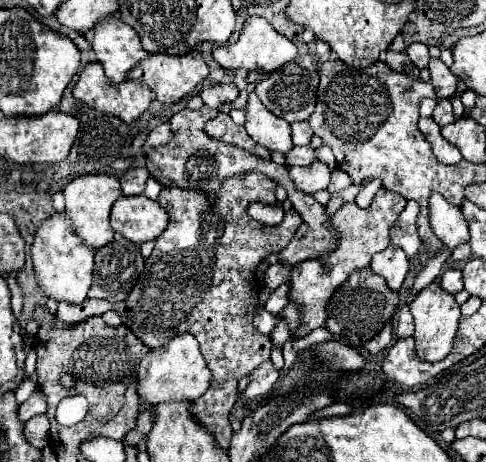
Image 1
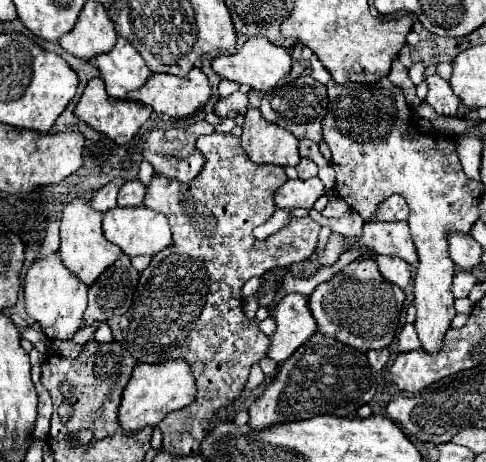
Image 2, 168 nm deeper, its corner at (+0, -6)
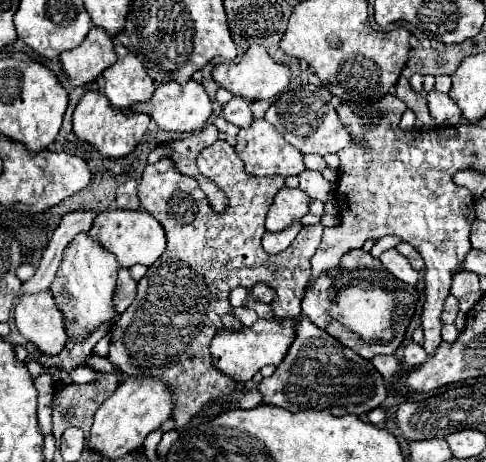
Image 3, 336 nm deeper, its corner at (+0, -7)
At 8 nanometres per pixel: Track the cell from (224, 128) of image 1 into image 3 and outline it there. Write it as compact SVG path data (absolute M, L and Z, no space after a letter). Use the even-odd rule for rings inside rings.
M216 141L212 147L206 147L198 157L198 169L212 179L228 197L230 197L230 209L228 213L216 213L206 195L200 191L198 181L194 177L182 175L172 159L160 159L154 165L146 165L142 179L138 183L138 197L144 207L162 227L168 239L168 247L160 259L152 267L148 267L148 273L138 281L138 295L134 303L120 315L120 319L114 323L110 335L110 355L108 361L116 365L126 375L142 375L142 377L158 377L162 383L166 383L172 389L174 399L174 411L172 417L176 421L176 427L186 425L206 403L212 399L230 395L236 389L236 383L230 381L226 375L214 369L210 361L210 341L216 335L220 327L240 329L242 325L238 319L230 315L230 301L228 295L236 287L252 289L258 283L268 285L276 291L276 296L271 302L274 317L283 318L299 317L301 313L301 301L306 285L310 281L310 259L316 253L322 237L322 223L302 227L292 242L292 245L278 253L268 255L264 253L260 245L260 237L264 233L264 219L270 209L270 201L274 195L284 187L284 177L250 177L242 161L238 159L232 145L226 141Z

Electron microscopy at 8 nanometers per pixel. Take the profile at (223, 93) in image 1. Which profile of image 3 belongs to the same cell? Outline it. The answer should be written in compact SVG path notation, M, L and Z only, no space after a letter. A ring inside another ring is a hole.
M232 97L226 105L224 105L224 111L222 111L222 117L228 121L228 123L234 123L238 125L240 129L244 127L250 127L252 123L252 109L250 109L250 103L242 97Z

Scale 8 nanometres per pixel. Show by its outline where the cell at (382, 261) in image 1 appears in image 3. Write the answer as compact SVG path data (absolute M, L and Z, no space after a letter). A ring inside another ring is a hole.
M396 249L384 251L378 259L380 259L382 265L384 265L394 277L398 277L400 281L404 281L404 283L408 283L408 285L416 285L416 283L418 283L420 273L414 271L414 269L410 267L408 259L406 259L404 255L400 255Z

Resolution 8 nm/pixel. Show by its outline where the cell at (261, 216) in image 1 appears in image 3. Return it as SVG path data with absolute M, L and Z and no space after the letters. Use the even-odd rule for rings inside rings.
M294 223L294 227L288 227L288 231L280 231L280 233L264 233L262 237L262 247L266 253L282 253L298 235L298 231L302 229L300 223Z

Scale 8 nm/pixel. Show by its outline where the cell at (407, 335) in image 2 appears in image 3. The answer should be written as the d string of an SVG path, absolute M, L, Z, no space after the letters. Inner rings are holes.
M412 341L410 345L404 347L404 361L406 361L406 365L418 367L418 365L422 365L426 359L428 359L428 355L426 355L426 351L424 351L418 343Z

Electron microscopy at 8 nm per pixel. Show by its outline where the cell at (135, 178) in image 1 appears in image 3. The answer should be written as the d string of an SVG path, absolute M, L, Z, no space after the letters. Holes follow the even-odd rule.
M130 179L130 181L126 181L124 185L118 187L116 205L118 205L118 209L138 209L140 207L138 183L134 179Z

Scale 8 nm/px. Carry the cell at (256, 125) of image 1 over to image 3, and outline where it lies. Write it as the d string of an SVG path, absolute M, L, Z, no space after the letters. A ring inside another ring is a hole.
M254 119L248 129L240 129L234 149L238 157L244 161L246 173L252 177L270 177L270 175L288 177L288 175L300 175L304 171L302 153L290 147L290 143L286 143L282 135L278 135L278 131L270 123L266 123L266 119Z

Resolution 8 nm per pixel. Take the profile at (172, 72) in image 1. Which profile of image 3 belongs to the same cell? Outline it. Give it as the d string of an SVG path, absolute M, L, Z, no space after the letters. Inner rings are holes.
M188 81L184 85L180 83L162 83L156 87L152 99L144 101L144 103L136 103L130 107L130 111L134 113L146 113L150 115L160 129L164 131L178 131L178 133L194 133L194 131L200 131L208 117L212 115L212 103L204 91L204 87L196 81Z

